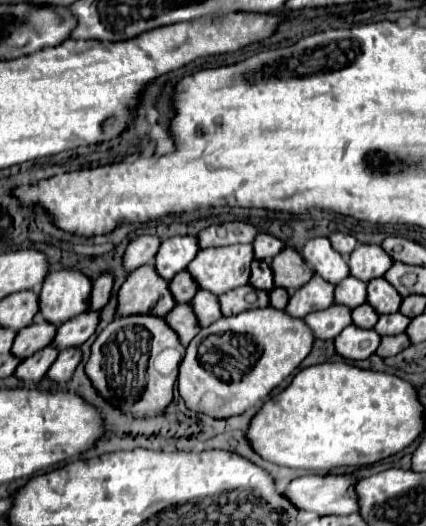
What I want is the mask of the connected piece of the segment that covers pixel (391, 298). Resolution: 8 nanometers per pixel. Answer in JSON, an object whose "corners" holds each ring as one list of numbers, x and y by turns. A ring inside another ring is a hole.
{"corners":[[374,278,368,282,368,302,378,314,392,314,400,310,402,296,384,278]]}

